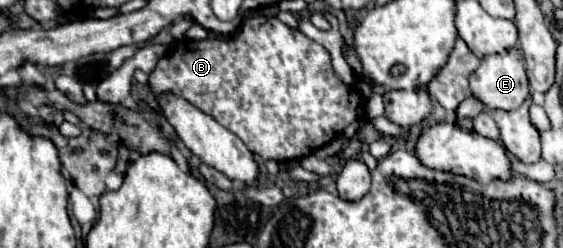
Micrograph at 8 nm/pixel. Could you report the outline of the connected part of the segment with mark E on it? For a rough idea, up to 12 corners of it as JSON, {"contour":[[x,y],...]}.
{"contour":[[518,49],[482,59],[470,95],[486,111],[518,109],[528,79]]}

